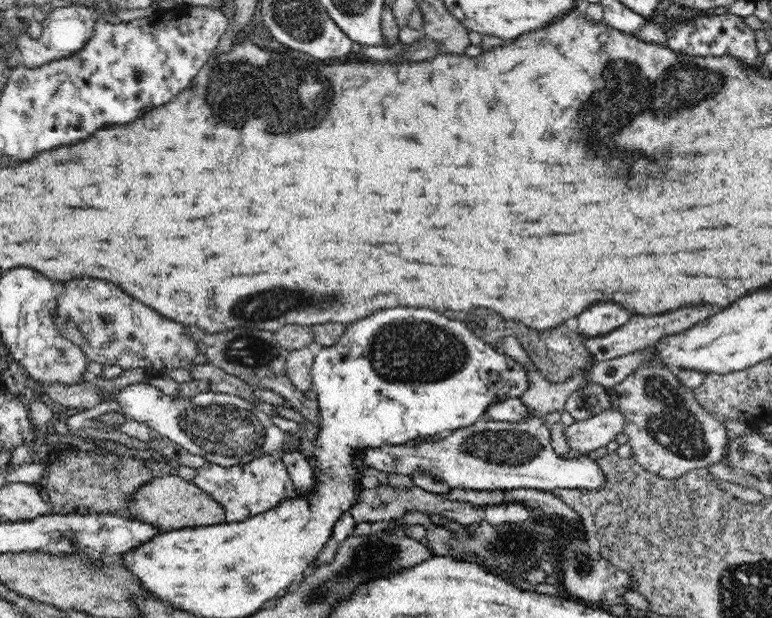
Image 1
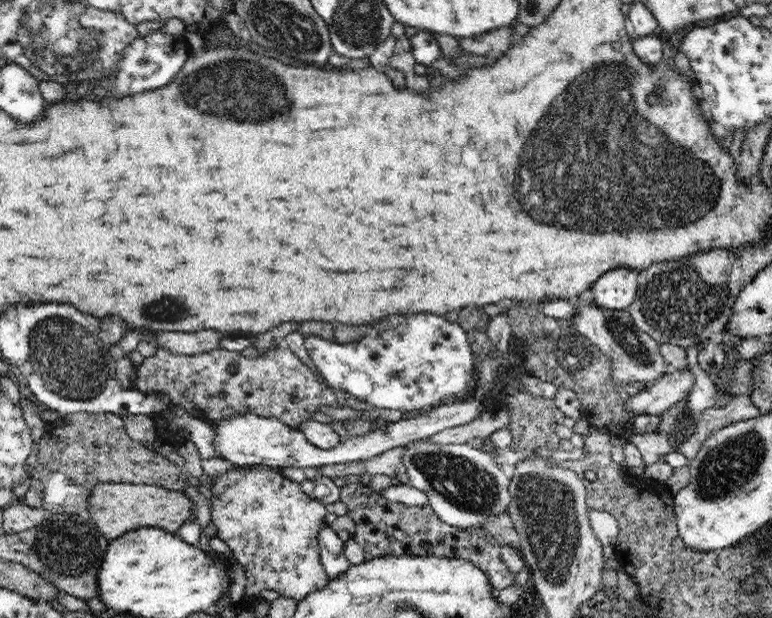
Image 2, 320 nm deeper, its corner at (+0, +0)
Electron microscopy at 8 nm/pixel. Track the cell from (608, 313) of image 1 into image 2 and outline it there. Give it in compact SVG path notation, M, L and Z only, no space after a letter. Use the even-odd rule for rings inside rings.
M608 272L608 276L596 280L590 288L592 302L598 311L620 311L632 305L636 299L638 280L632 272Z

